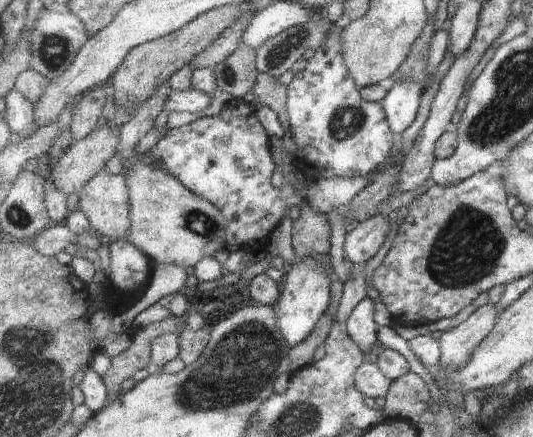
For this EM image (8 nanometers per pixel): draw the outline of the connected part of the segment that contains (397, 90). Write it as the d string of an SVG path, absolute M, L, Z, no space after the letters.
M391 81L389 91L381 103L386 108L390 125L400 136L417 120L425 86L415 81Z

